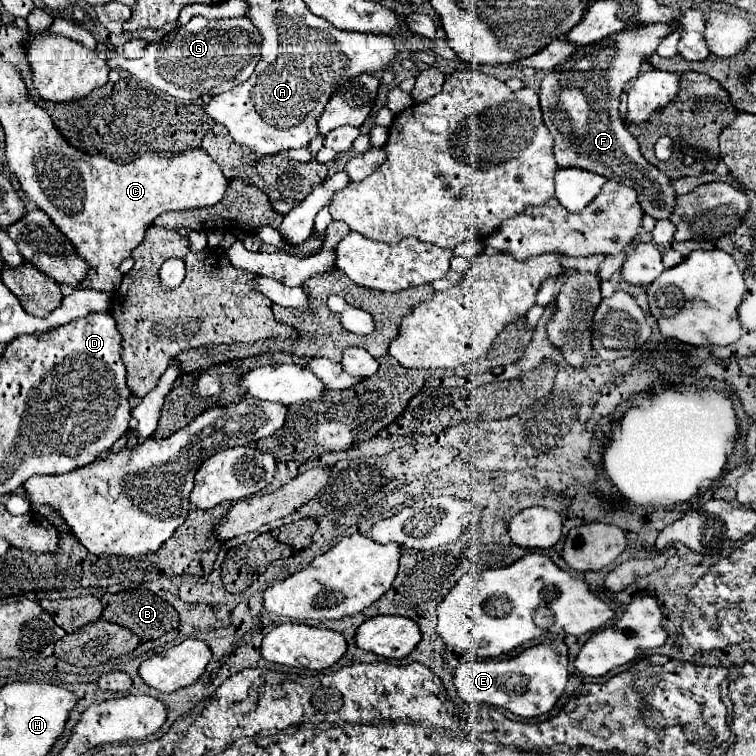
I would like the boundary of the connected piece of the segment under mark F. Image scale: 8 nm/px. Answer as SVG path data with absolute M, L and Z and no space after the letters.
M686 10L672 24L646 24L632 30L620 30L596 44L578 48L560 68L554 68L540 82L540 106L544 124L554 136L554 156L560 168L582 168L608 180L628 184L636 190L638 202L654 220L670 218L676 200L670 178L656 172L644 160L636 138L618 116L620 94L624 86L640 72L642 62L654 54L660 40L682 26L678 54L689 61L706 60L710 52L704 41L706 16L702 10Z

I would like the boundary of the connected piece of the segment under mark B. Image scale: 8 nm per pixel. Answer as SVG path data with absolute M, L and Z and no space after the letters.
M146 588L124 590L118 594L104 594L102 606L104 606L104 612L102 612L104 620L130 628L140 640L154 640L176 628L176 612L174 612L176 606L168 598L160 596L158 592L150 592Z

